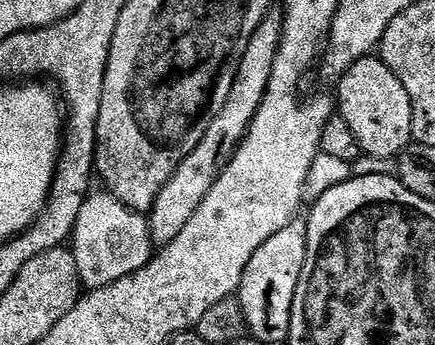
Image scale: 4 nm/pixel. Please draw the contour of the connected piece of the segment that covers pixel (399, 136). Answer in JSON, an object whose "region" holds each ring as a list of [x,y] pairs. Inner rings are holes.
{"region":[[[364,58],[347,69],[345,79],[347,82],[341,88],[341,116],[360,149],[379,160],[387,160],[398,152],[406,153],[411,127],[415,124],[416,105],[401,78],[382,58]]]}

